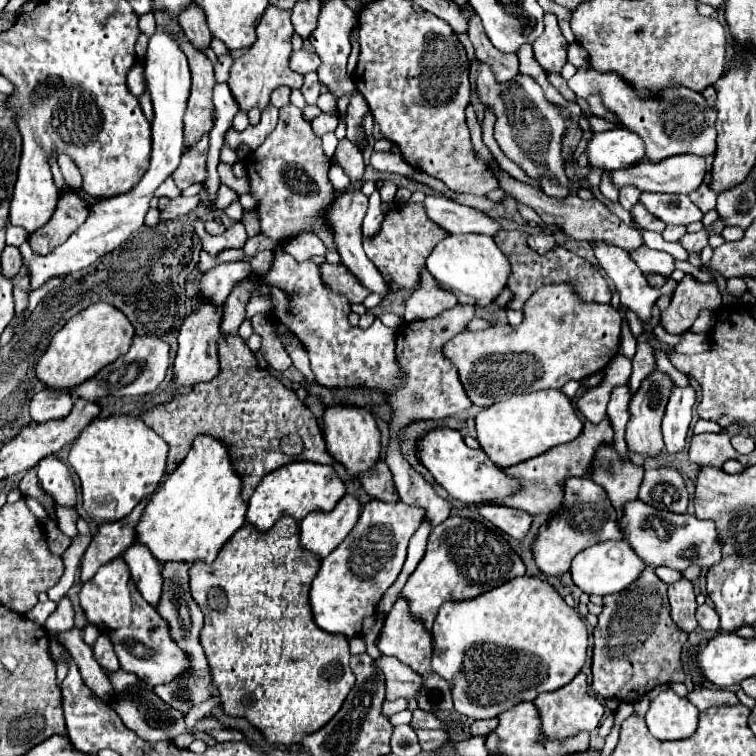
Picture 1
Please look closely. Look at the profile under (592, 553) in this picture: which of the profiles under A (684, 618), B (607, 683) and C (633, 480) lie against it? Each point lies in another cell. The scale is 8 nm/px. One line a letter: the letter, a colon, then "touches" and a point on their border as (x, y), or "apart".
A: apart
B: touches (627, 586)
C: apart

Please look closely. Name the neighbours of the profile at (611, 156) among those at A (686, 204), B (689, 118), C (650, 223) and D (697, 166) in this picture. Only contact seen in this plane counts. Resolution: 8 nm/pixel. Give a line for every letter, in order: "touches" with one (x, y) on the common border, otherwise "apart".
A: apart
B: touches (639, 137)
C: apart
D: touches (627, 167)

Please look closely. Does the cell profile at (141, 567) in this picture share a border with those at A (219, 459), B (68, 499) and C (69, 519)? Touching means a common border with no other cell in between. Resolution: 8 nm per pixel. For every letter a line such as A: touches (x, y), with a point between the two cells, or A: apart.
A: touches (150, 552)
B: apart
C: apart

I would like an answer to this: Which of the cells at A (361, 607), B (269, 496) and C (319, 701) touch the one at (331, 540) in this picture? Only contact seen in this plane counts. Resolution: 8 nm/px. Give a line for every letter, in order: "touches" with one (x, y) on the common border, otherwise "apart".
A: touches (347, 535)
B: touches (322, 511)
C: touches (302, 547)

